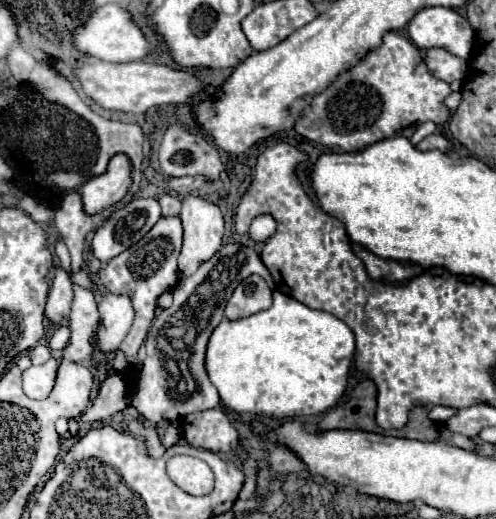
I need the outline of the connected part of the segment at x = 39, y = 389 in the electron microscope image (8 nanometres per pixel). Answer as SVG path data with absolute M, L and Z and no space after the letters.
M51 358L41 366L31 366L29 370L23 372L23 390L29 398L33 400L45 400L53 386L55 386L55 376L59 370L59 360Z

